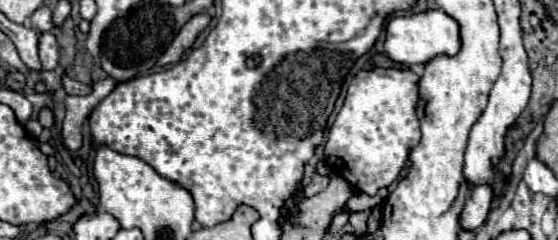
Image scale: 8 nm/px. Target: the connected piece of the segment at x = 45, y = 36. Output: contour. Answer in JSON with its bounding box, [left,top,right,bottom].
[38,33,60,71]

